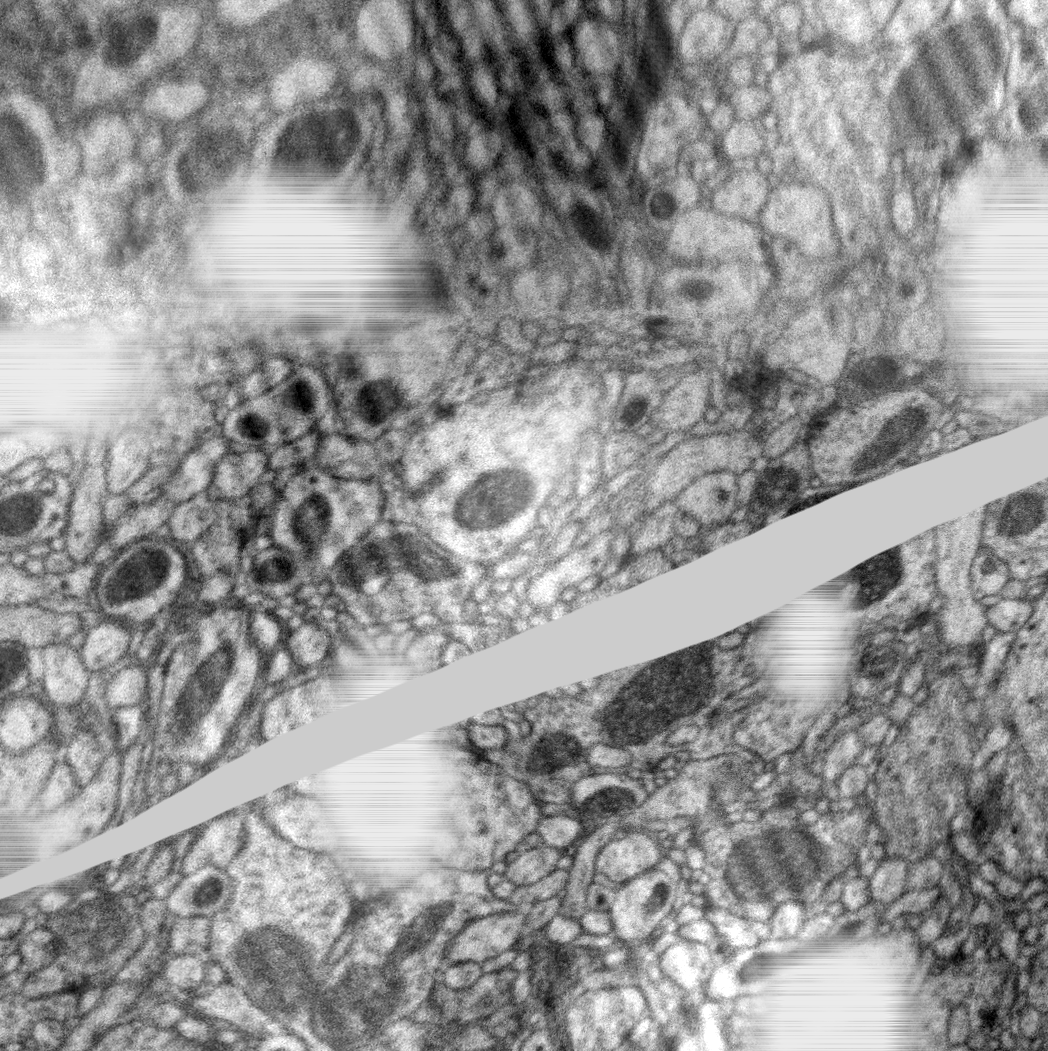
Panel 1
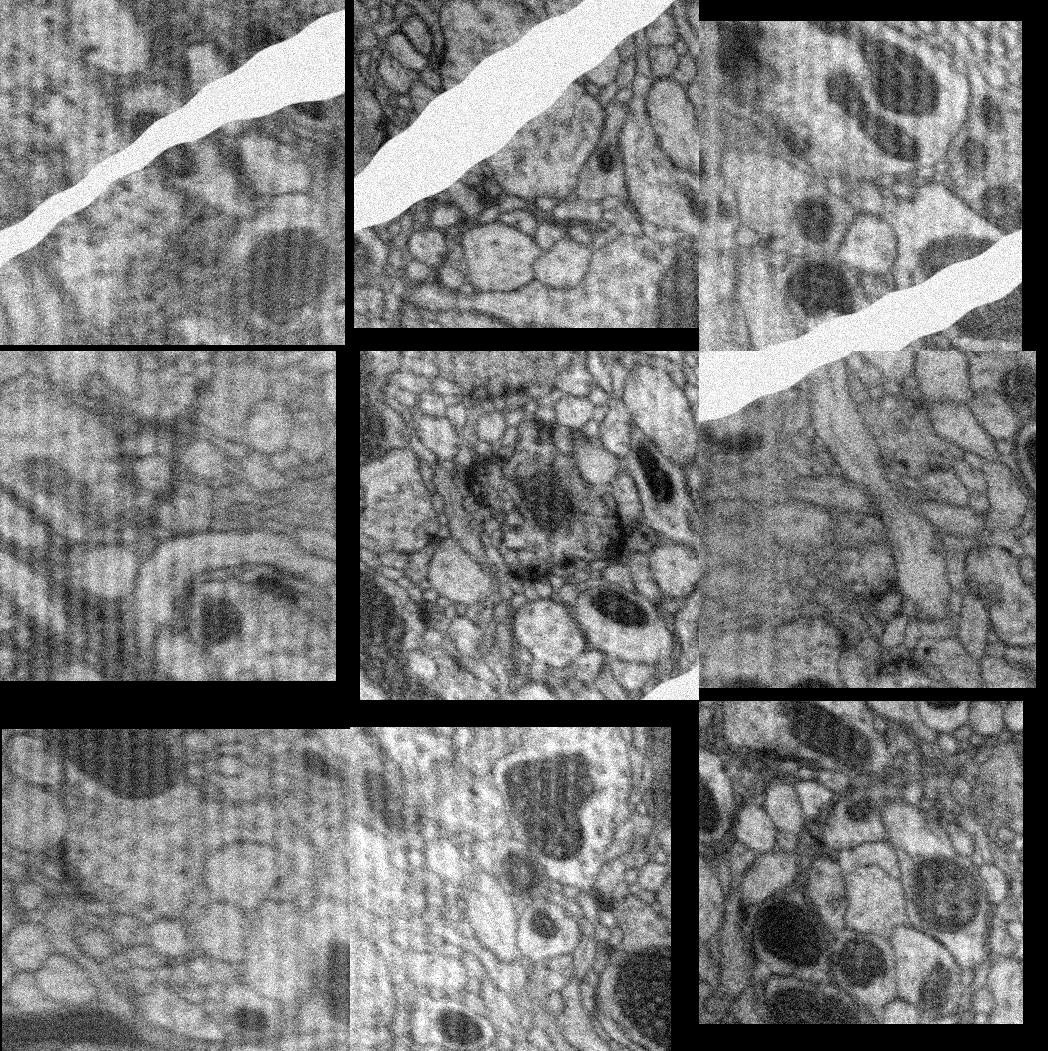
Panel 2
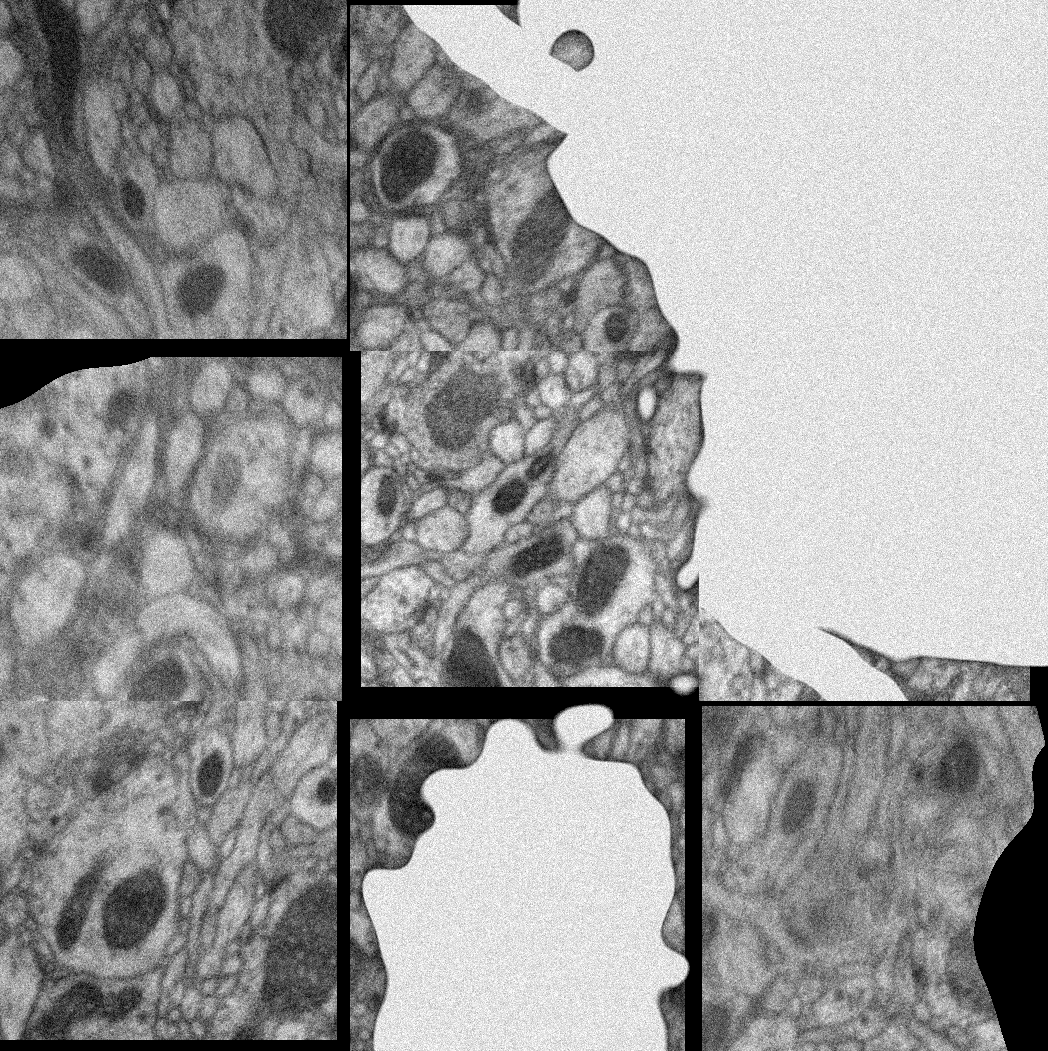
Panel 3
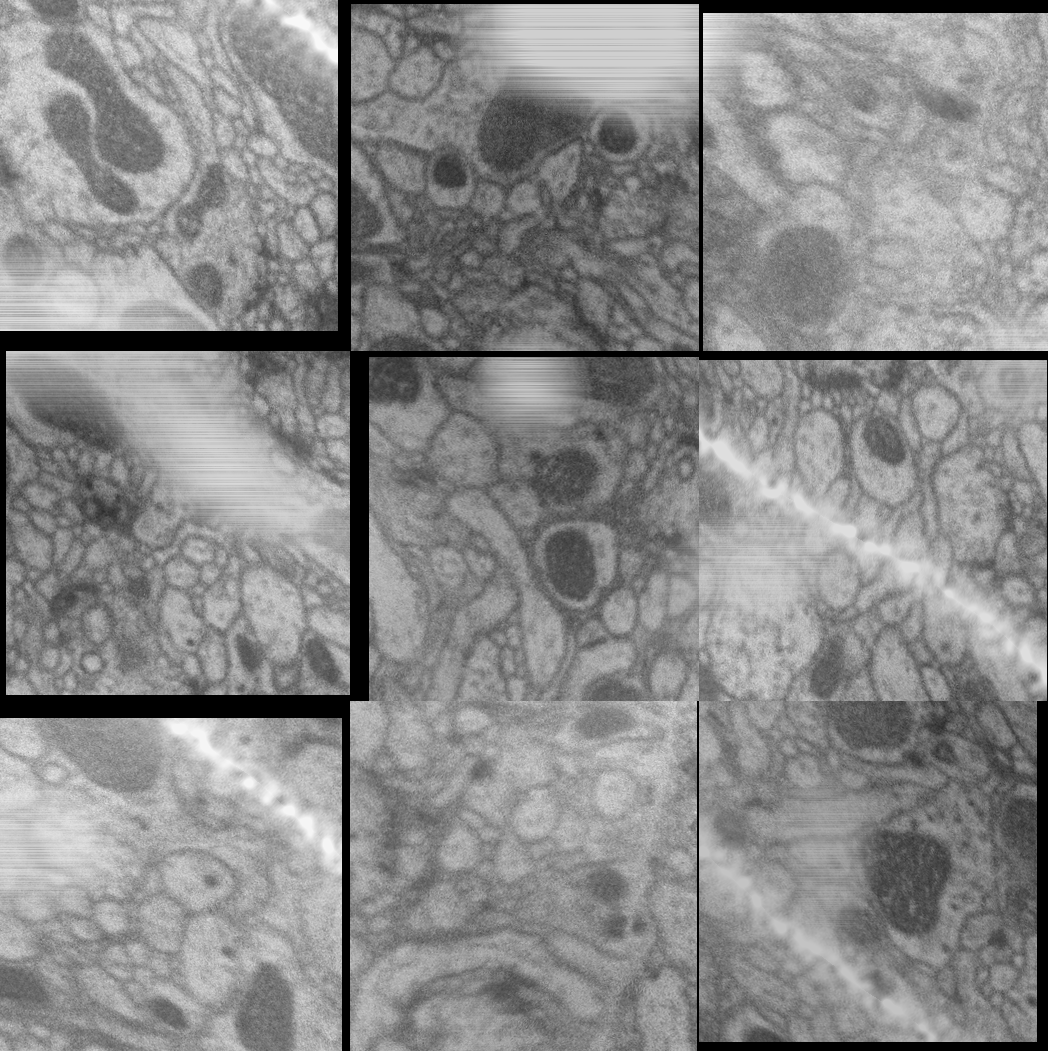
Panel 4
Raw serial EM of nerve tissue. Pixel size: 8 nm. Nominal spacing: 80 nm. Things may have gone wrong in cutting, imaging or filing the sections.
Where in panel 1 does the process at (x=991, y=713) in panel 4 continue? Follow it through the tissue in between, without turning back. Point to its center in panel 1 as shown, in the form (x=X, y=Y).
(x=1007, y=615)

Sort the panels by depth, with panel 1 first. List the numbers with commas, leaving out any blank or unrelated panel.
1, 3, 2, 4

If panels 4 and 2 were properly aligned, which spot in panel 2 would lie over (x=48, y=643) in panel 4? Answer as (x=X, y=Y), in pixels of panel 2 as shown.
(x=470, y=511)

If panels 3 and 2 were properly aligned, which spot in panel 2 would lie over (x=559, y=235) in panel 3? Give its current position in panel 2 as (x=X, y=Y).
(x=815, y=710)

